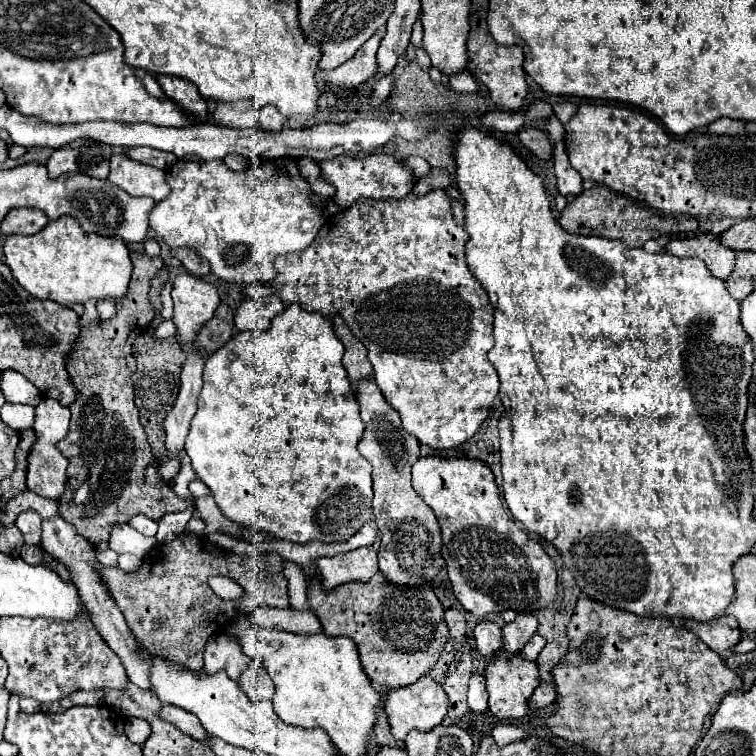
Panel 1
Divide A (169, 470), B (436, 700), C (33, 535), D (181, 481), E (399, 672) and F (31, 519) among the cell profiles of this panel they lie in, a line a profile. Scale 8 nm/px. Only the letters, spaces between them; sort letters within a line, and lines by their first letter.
A
B
C F
D
E

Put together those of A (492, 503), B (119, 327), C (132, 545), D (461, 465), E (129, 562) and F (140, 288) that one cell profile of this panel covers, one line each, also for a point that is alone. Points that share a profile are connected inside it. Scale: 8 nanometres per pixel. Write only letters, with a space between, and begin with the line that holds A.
A D
B F
C
E

